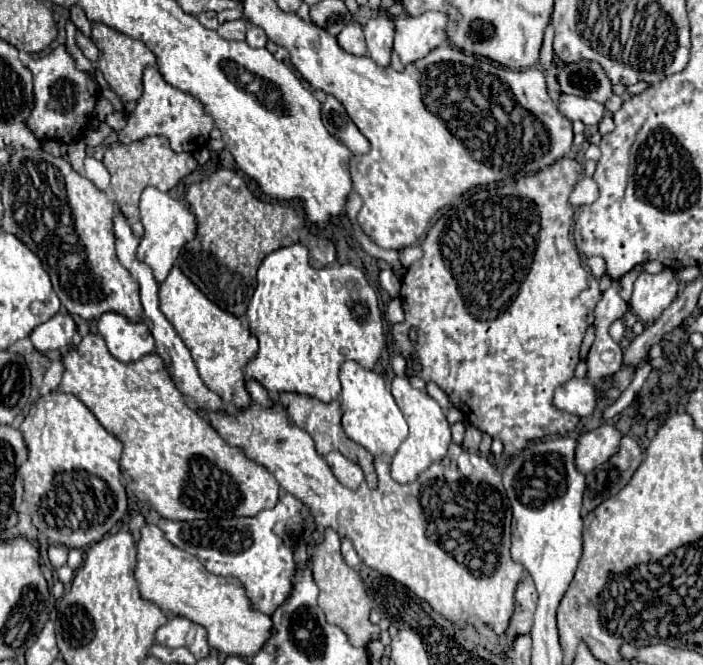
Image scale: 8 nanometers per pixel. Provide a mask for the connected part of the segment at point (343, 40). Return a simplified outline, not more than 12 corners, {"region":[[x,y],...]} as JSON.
{"region":[[351,20],[337,36],[341,48],[363,56],[365,36],[359,22]]}

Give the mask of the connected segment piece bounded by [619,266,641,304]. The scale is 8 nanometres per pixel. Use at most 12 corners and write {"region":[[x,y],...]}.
{"region":[[641,266],[627,272],[621,282],[621,298],[629,304],[633,282]]}

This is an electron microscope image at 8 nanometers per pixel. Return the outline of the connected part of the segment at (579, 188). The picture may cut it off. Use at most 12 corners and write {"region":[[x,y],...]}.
{"region":[[581,178],[569,196],[573,206],[585,206],[599,196],[593,178]]}

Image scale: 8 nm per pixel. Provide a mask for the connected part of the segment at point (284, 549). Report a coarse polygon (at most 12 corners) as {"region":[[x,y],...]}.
{"region":[[303,504],[257,516],[161,518],[173,546],[239,578],[273,614],[293,590]]}

